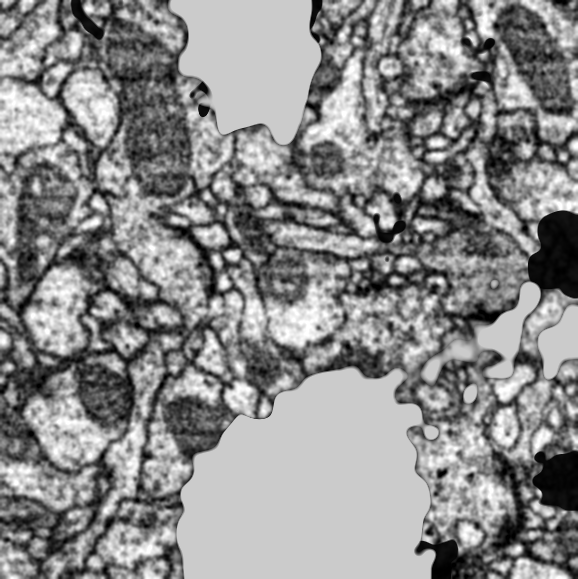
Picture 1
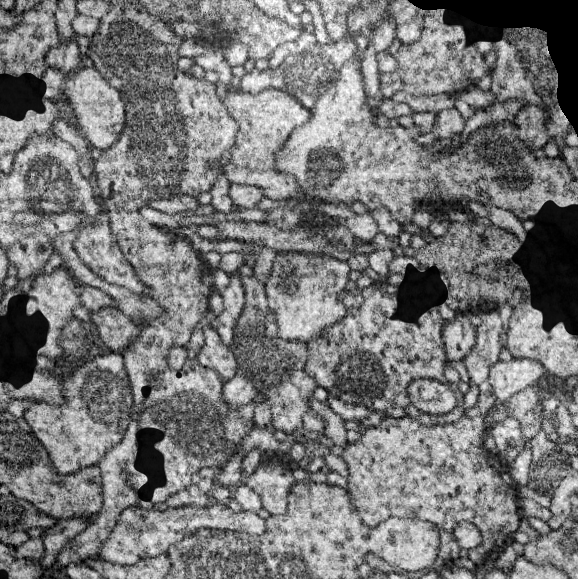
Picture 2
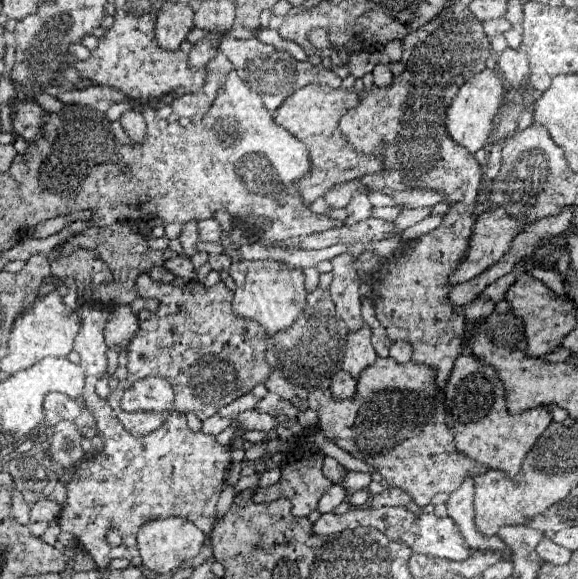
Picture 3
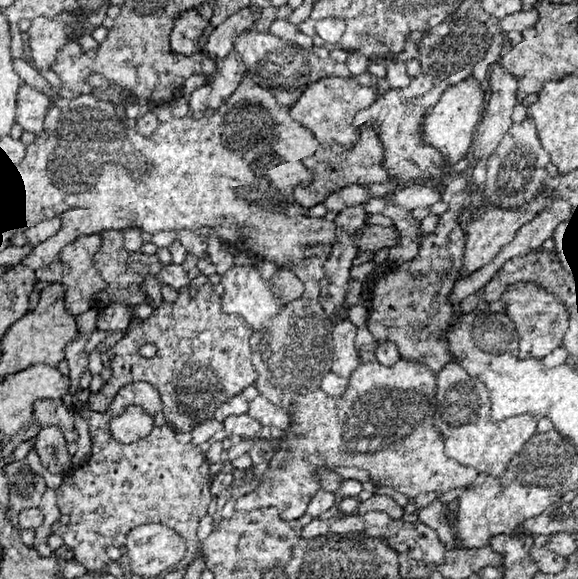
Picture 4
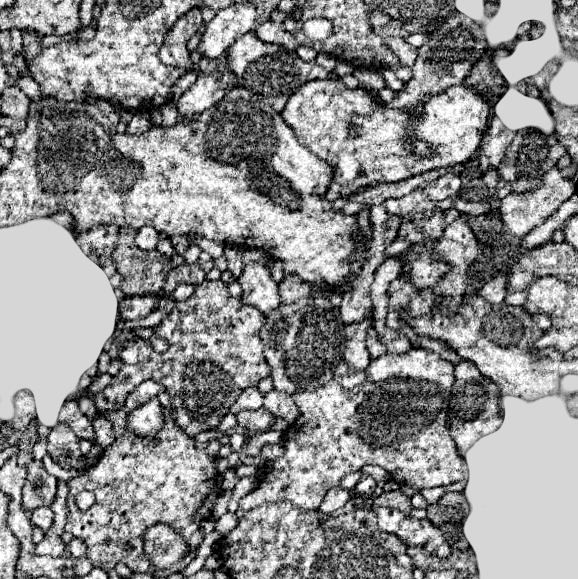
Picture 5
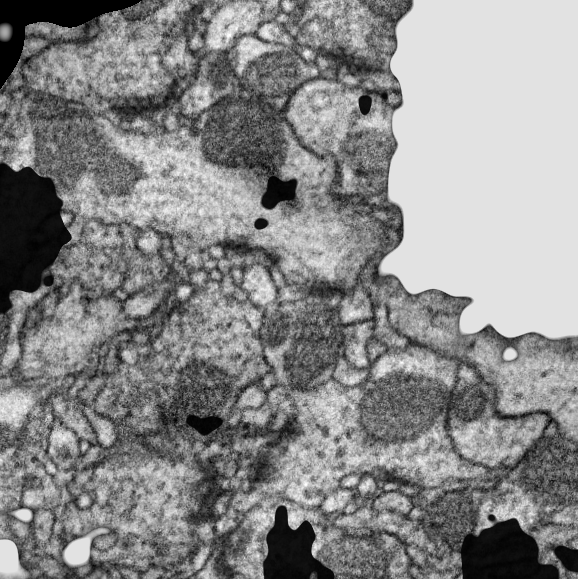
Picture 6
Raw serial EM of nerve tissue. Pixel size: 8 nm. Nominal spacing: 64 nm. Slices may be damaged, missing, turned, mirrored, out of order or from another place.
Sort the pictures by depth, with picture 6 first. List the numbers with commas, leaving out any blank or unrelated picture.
6, 5, 4, 3, 2, 1

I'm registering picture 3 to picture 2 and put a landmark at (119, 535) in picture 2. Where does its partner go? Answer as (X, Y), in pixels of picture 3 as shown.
(458, 535)

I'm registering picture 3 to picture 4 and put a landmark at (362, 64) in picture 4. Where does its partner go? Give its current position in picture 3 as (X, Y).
(349, 69)

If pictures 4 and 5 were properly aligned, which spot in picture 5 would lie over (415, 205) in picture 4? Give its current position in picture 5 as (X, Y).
(428, 200)

